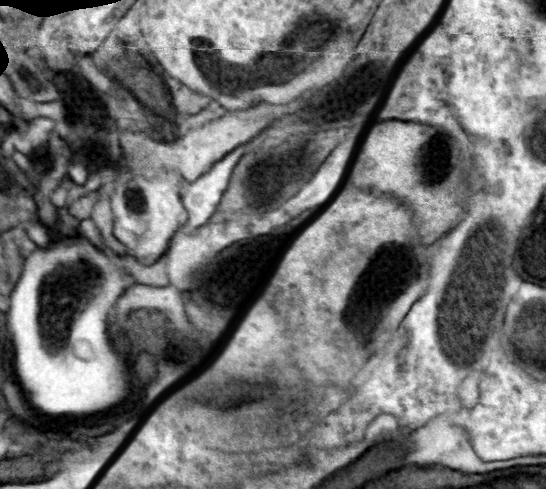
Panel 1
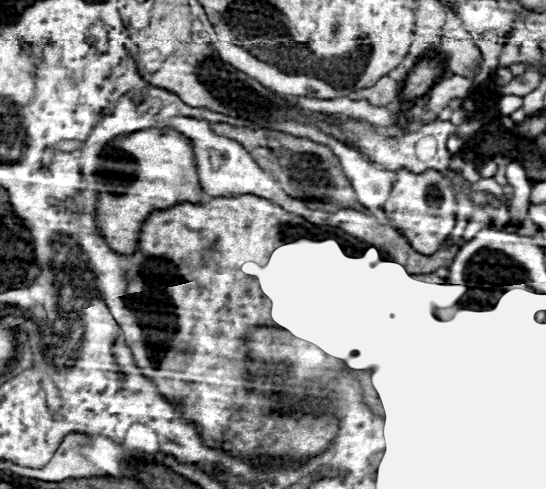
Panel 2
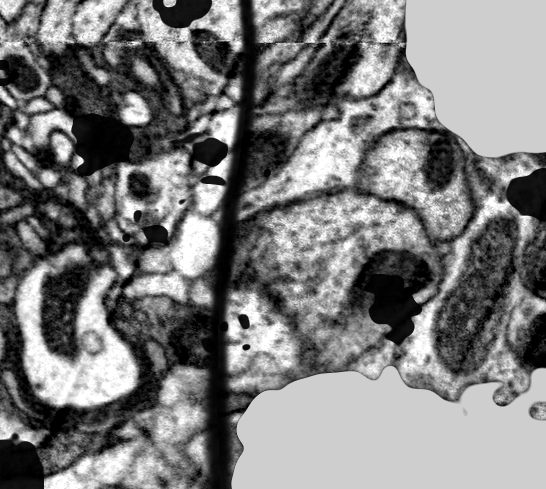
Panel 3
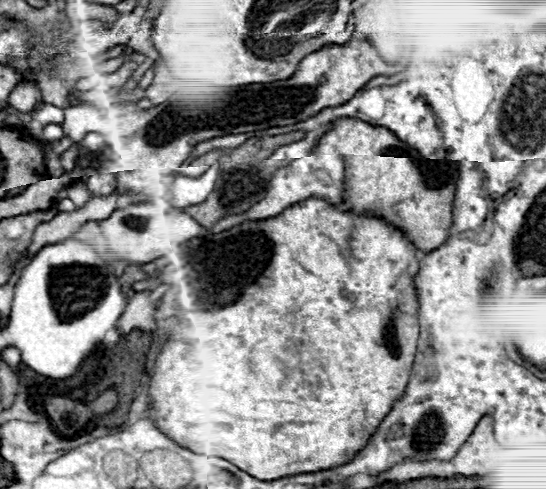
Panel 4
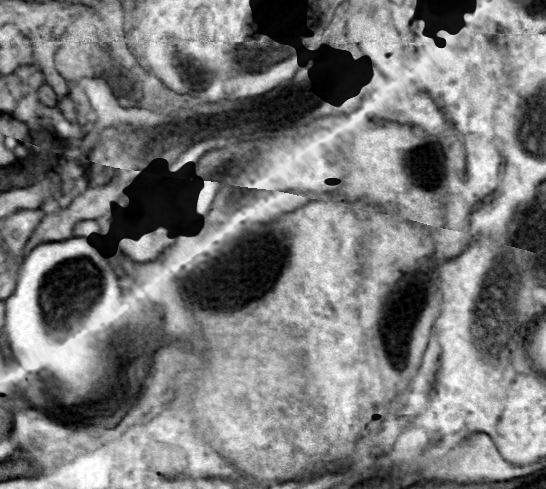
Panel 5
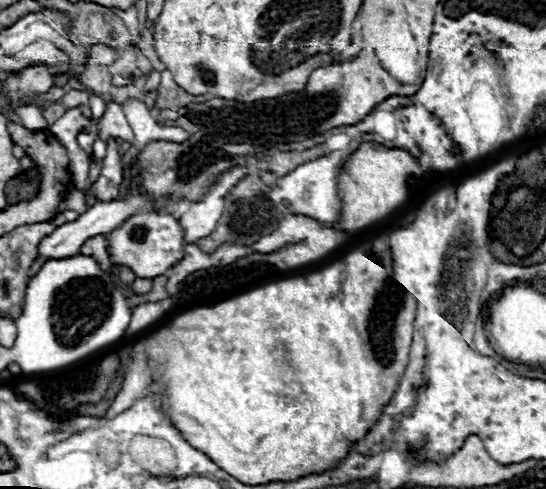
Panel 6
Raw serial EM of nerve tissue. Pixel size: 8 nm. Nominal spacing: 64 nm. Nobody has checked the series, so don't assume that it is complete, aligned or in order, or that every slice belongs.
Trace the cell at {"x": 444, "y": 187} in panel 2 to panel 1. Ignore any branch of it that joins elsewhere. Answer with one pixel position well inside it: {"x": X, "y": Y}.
{"x": 147, "y": 209}

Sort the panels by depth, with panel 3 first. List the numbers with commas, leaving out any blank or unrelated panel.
3, 1, 2, 5, 6, 4

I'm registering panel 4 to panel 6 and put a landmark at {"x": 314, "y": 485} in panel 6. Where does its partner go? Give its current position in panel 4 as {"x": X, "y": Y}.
{"x": 320, "y": 475}

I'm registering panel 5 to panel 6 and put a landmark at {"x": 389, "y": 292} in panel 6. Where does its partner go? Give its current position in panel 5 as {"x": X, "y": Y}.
{"x": 406, "y": 303}

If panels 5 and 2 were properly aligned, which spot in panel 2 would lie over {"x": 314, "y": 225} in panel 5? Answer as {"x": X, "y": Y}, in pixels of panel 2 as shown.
{"x": 264, "y": 224}

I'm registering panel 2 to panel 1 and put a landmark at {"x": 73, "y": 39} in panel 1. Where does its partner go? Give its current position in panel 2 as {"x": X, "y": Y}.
{"x": 492, "y": 33}

